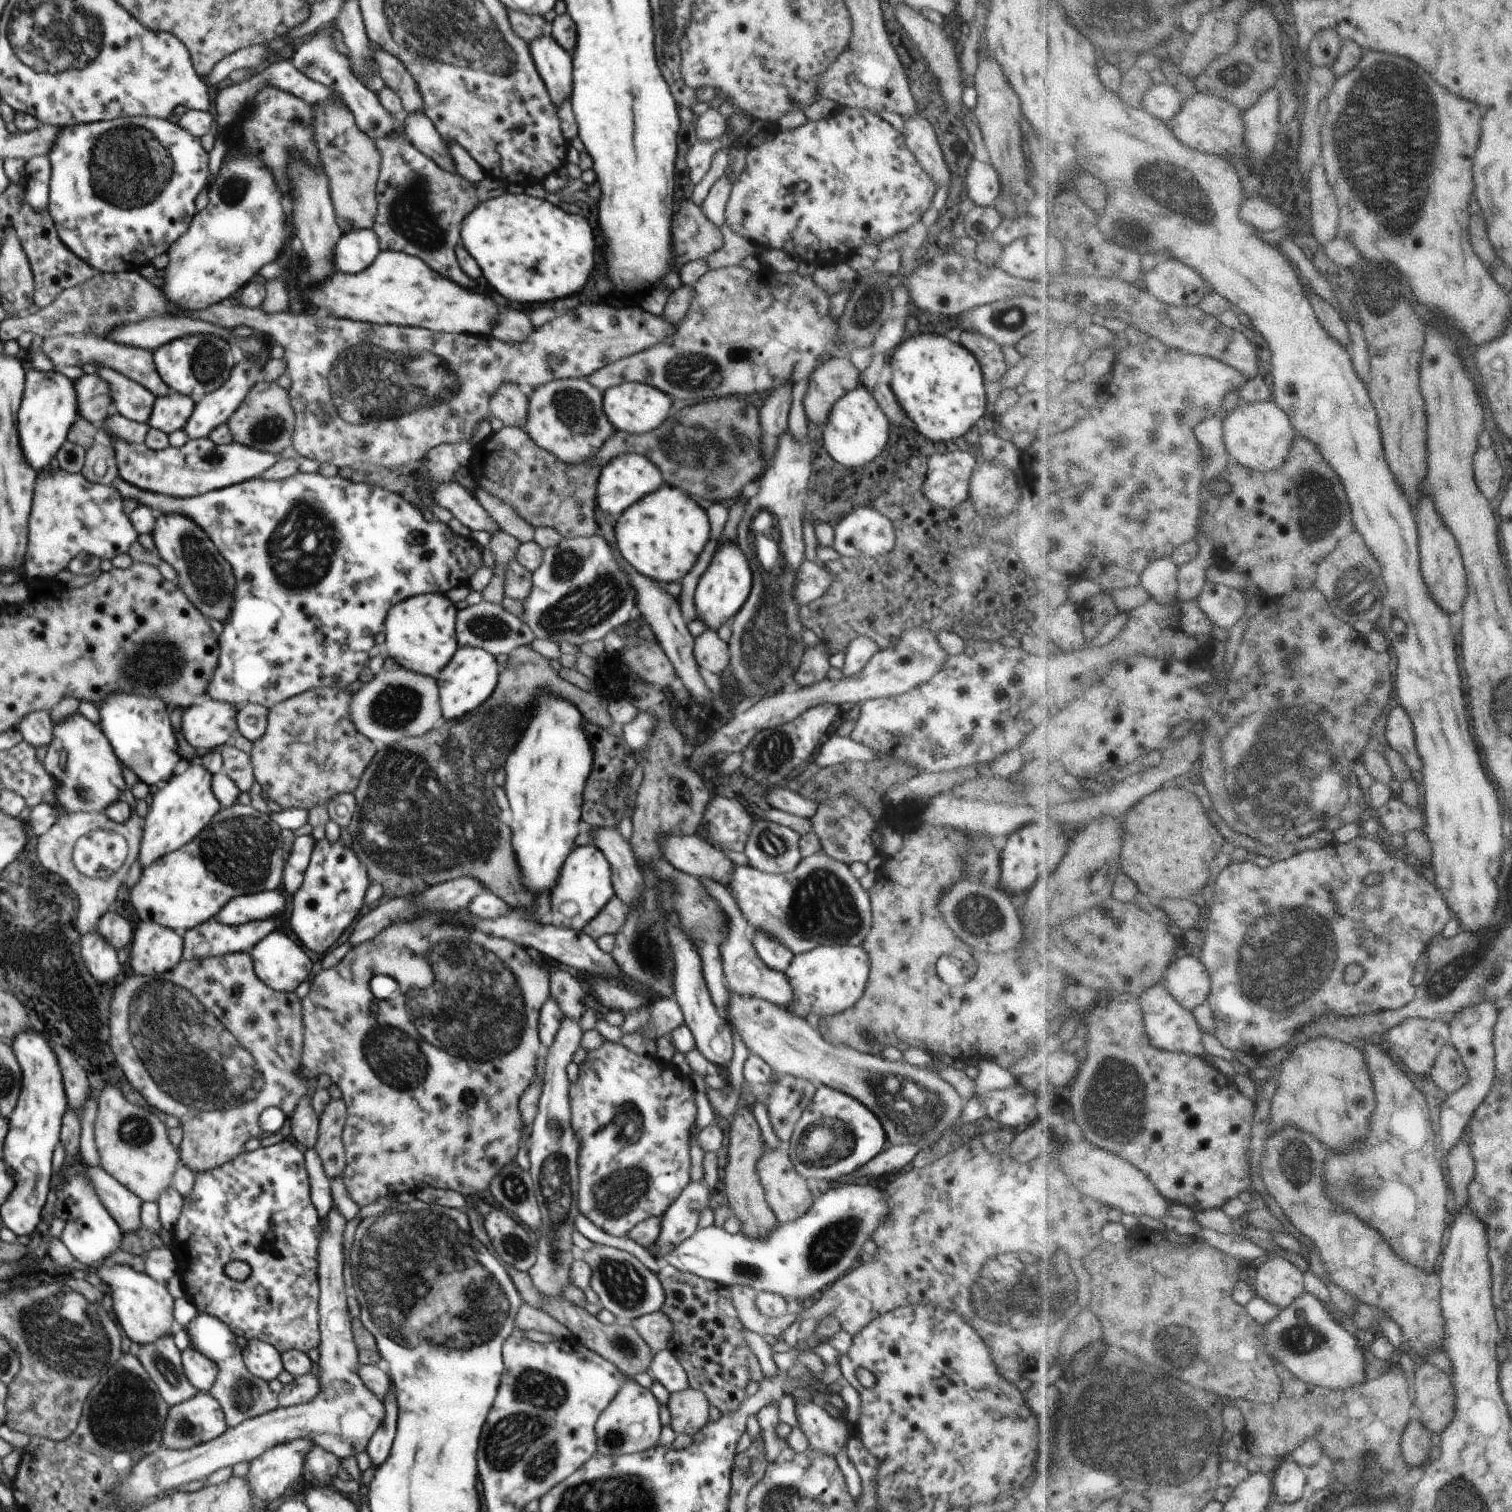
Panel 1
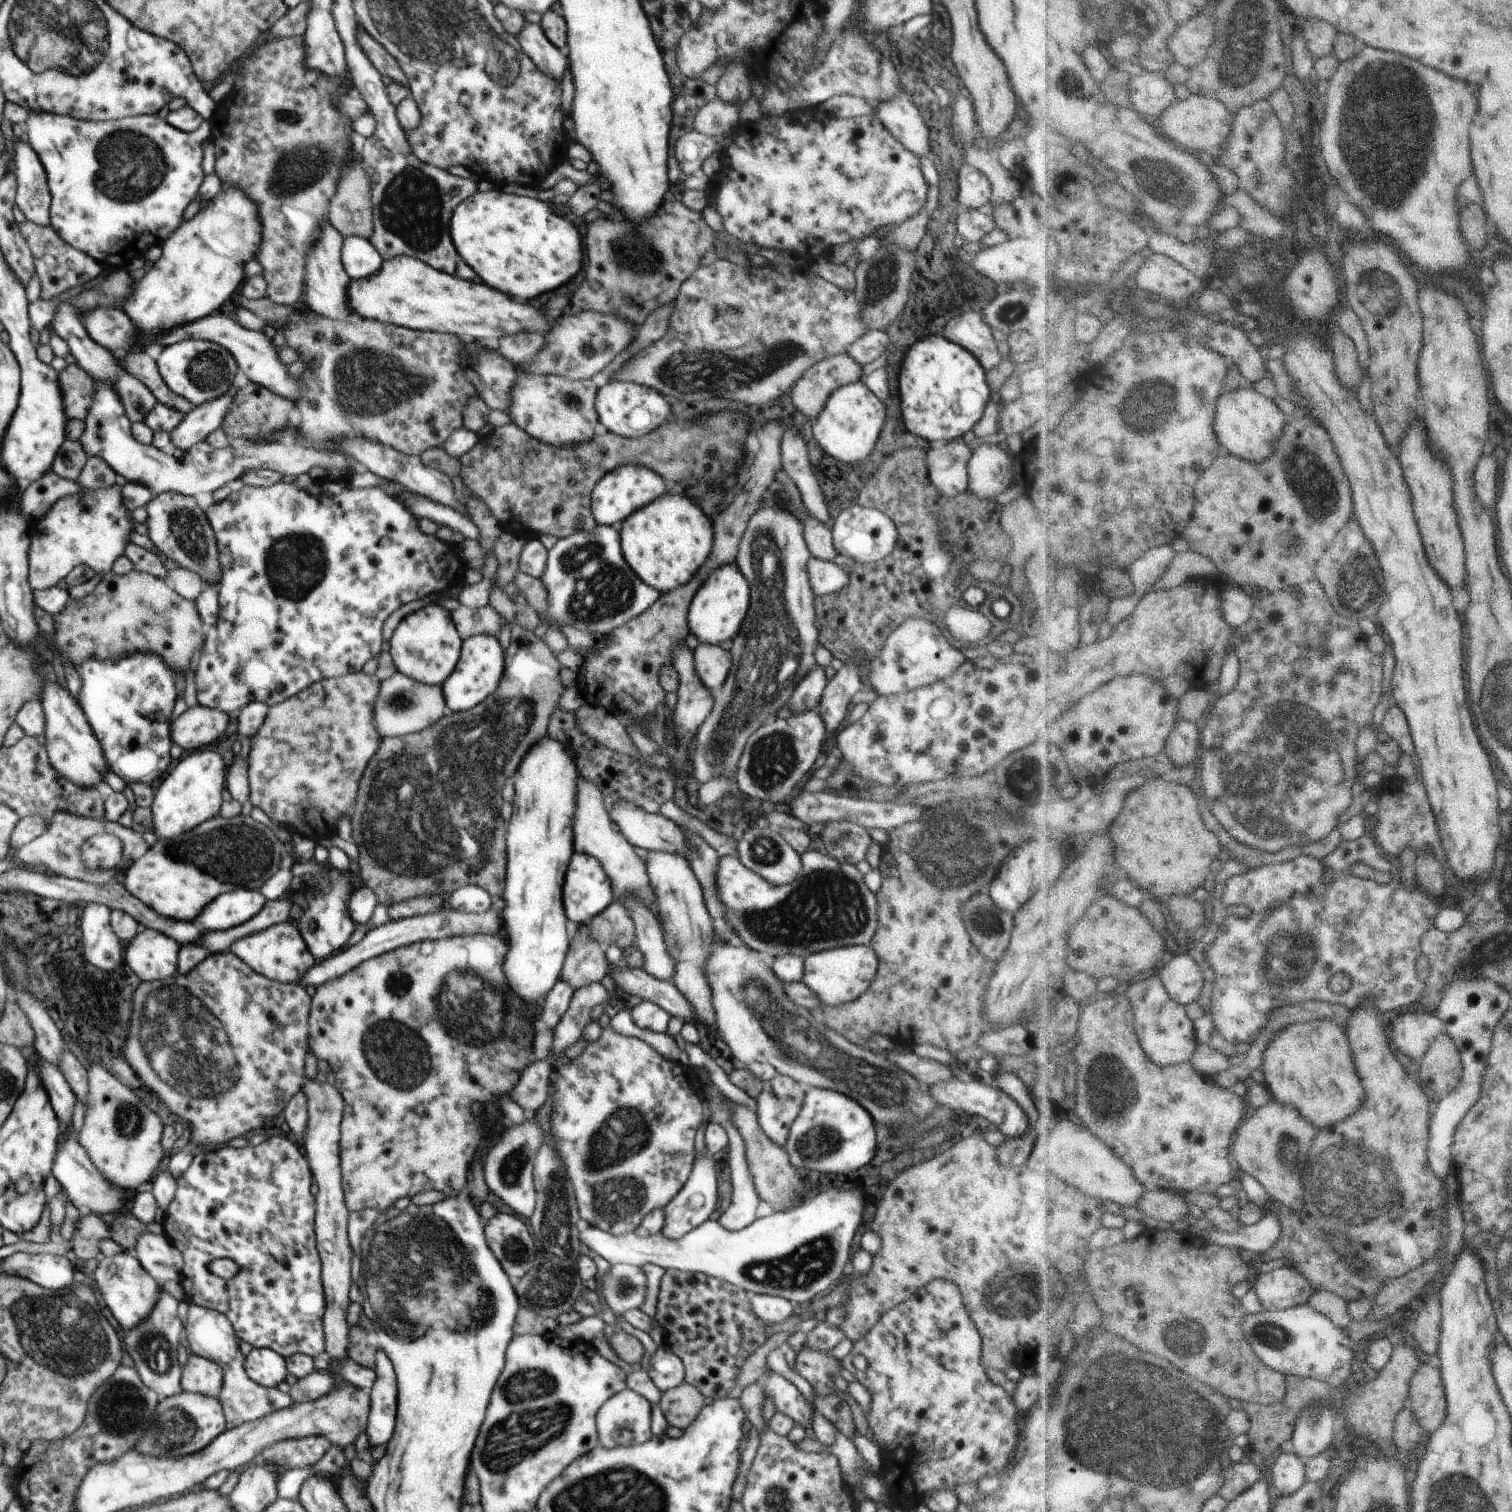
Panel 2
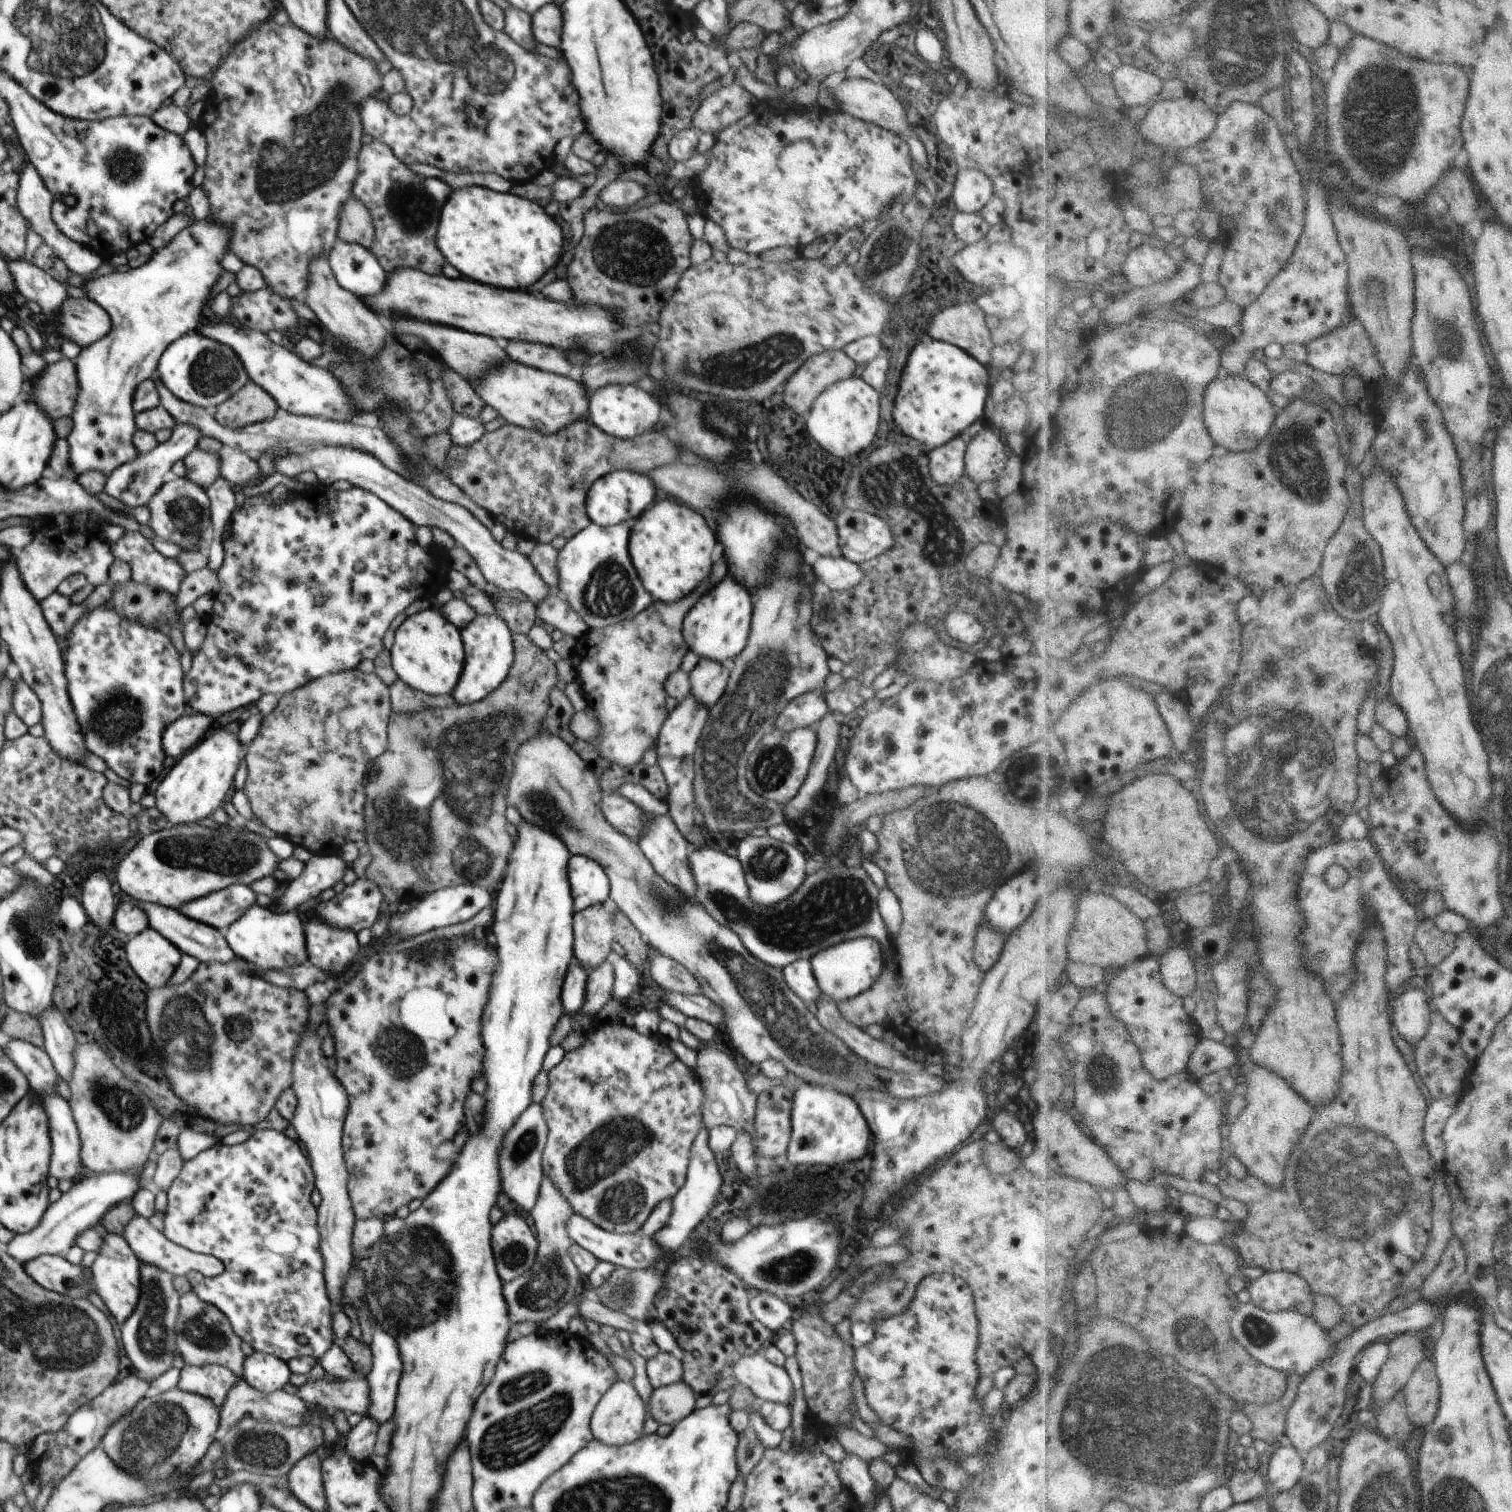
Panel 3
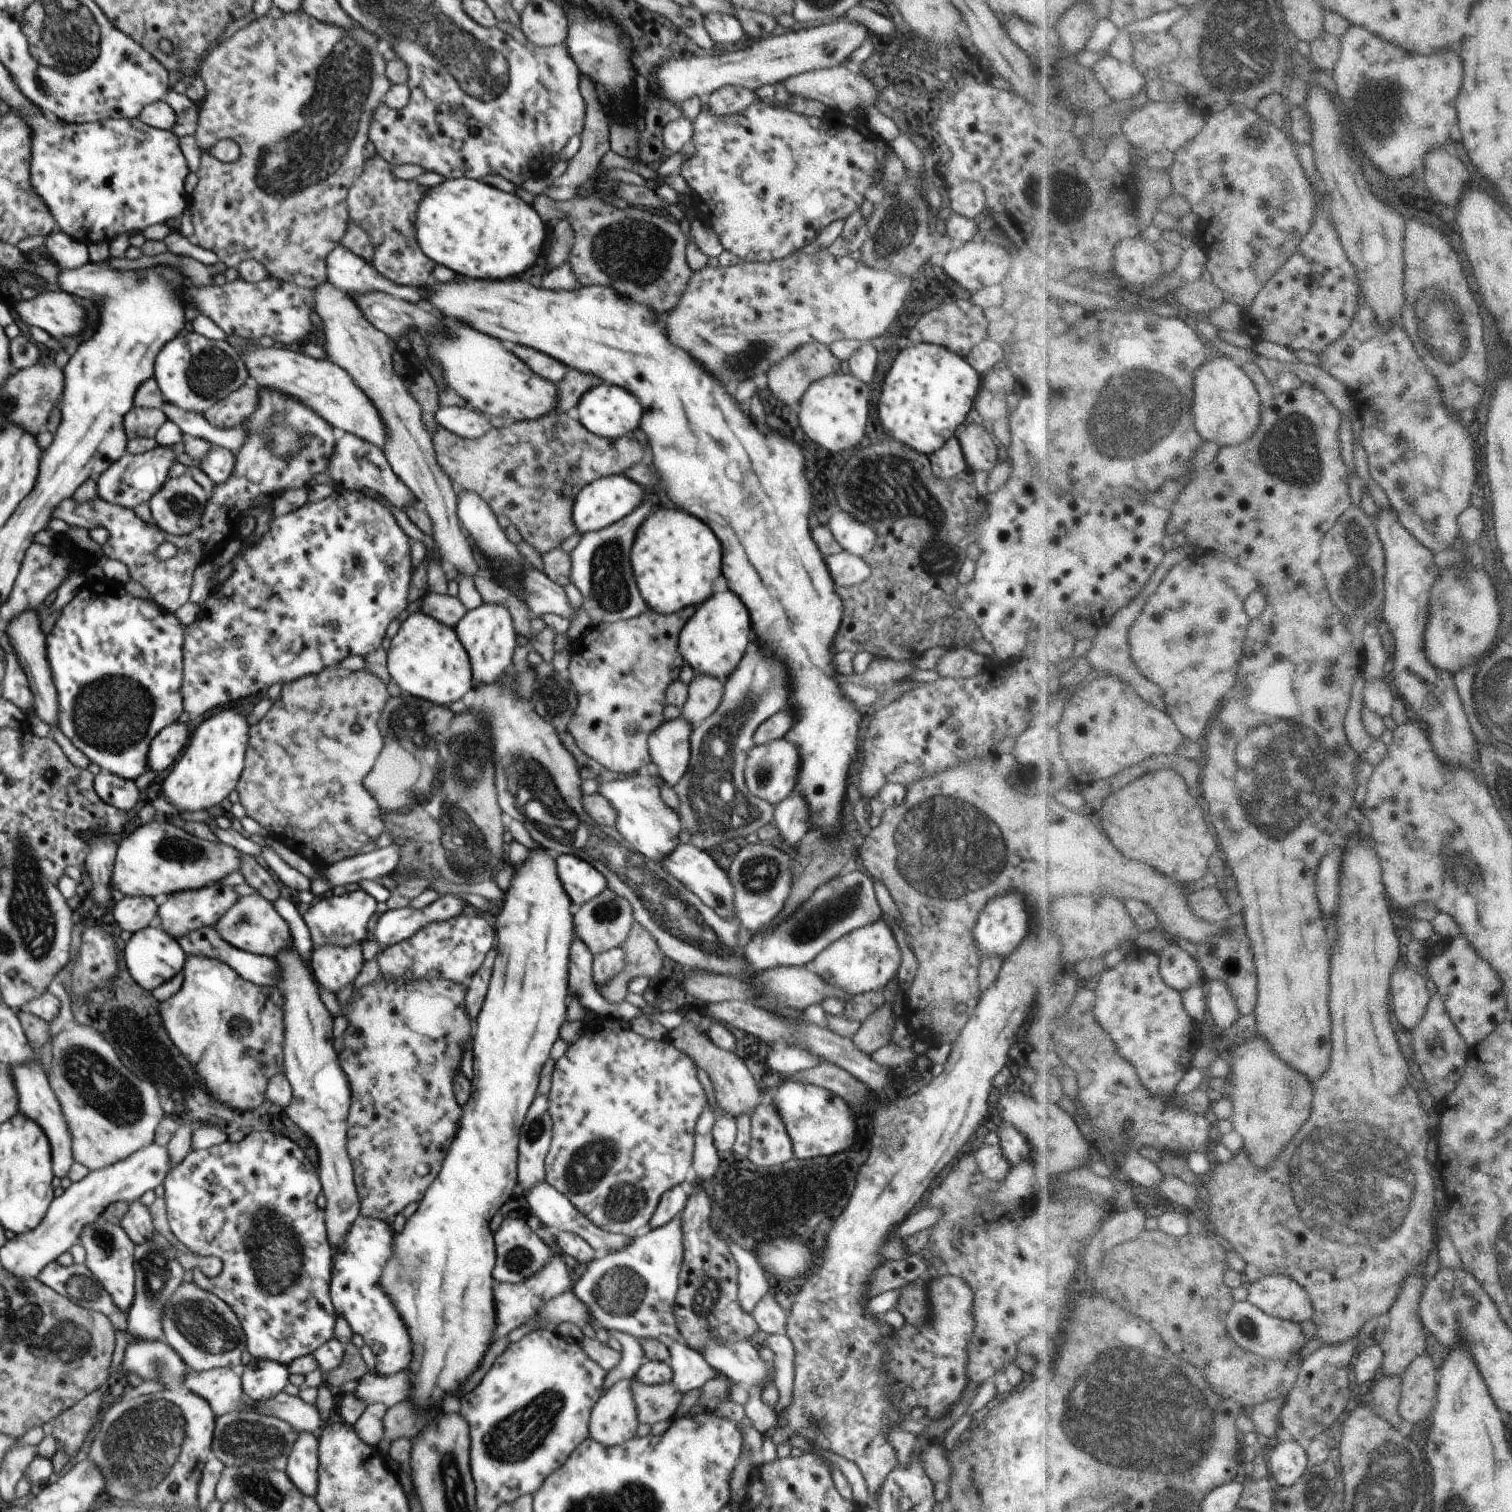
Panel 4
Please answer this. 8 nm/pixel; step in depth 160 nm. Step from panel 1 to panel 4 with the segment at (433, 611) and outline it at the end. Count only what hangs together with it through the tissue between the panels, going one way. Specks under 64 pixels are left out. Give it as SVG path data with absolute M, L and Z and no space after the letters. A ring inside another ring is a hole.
M422 612L406 615L400 623L387 651L387 667L404 694L445 706L466 694L472 684L471 664L455 629Z

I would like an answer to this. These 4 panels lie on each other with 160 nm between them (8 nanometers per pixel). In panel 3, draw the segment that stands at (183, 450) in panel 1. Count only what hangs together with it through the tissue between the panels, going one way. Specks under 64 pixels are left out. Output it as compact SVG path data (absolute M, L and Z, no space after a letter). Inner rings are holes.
M202 219L194 221L190 226L172 237L172 240L157 249L151 259L139 268L119 273L117 270L108 275L93 279L82 288L88 293L88 299L97 302L110 315L112 326L110 332L99 341L83 347L75 367L79 384L73 413L73 429L67 436L69 442L69 468L76 476L86 471L100 471L107 477L114 469L124 463L133 461L140 453L133 443L133 434L137 429L132 401L136 387L157 372L159 358L169 344L186 333L196 330L202 308L210 302L210 290L220 280L224 281L225 268L221 261L229 251L233 230L222 221ZM337 446L292 450L275 458L275 470L290 478L311 470L316 474L318 481L325 485L329 486L336 481L348 481L354 487L370 491L394 510L401 512L416 527L436 527L448 532L456 543L463 546L474 557L485 578L484 584L490 583L496 588L510 590L511 595L528 598L536 606L548 596L549 588L542 577L535 572L529 558L517 550L506 550L501 543L494 540L487 519L473 515L467 507L436 498L414 481L409 481L387 469L382 462L367 452ZM196 448L185 459L185 477L206 490L220 474L219 453Z

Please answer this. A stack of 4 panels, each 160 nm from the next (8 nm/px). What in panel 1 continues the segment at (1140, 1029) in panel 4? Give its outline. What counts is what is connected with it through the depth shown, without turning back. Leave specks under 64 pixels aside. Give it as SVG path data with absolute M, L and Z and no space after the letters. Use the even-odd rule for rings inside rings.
M1166 984L1156 985L1147 990L1141 998L1147 1020L1147 1029L1156 1046L1169 1051L1182 1051L1206 1057L1207 1046L1204 1042L1205 1032L1199 1018L1179 1002Z

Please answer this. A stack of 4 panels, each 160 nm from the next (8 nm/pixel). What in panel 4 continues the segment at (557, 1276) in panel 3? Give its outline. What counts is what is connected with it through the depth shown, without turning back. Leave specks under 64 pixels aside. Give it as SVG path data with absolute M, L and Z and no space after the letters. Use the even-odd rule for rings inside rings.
M552 1252L551 1259L536 1274L519 1283L498 1283L493 1285L496 1305L496 1338L508 1336L512 1330L530 1322L541 1311L548 1301L555 1299L558 1295L572 1290L574 1284L570 1279L568 1266L564 1258Z

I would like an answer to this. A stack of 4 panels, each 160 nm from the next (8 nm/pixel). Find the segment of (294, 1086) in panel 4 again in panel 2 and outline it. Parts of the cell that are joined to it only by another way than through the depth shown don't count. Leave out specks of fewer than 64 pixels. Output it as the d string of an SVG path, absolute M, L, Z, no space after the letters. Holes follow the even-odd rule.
M307 1080L302 1088L307 1096L308 1122L304 1134L306 1159L312 1171L313 1179L319 1186L315 1196L315 1237L316 1246L321 1258L321 1281L326 1299L323 1316L325 1334L325 1356L328 1359L343 1361L348 1358L349 1328L347 1310L351 1303L349 1290L351 1287L351 1260L353 1250L349 1243L347 1224L349 1210L346 1208L342 1188L340 1145L341 1122L346 1106L340 1091L328 1082L323 1084L317 1080Z

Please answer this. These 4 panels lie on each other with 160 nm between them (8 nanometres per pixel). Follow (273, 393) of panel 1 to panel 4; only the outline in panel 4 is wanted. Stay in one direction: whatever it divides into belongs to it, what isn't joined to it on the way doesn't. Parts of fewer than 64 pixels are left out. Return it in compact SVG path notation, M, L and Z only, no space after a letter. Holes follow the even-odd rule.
M249 381L207 408L202 414L210 424L218 428L229 429L240 426L259 407L258 387Z

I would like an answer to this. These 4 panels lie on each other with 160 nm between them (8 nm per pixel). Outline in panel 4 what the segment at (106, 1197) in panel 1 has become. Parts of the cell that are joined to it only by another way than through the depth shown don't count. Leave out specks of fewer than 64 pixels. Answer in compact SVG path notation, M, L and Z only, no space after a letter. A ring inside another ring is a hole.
M33 1059L24 1065L14 1065L10 1066L10 1068L16 1090L18 1091L19 1112L37 1122L49 1140L53 1176L58 1176L61 1179L64 1176L68 1176L68 1170L70 1170L72 1163L75 1162L73 1159L71 1134L63 1110L50 1086L42 1063L40 1060Z

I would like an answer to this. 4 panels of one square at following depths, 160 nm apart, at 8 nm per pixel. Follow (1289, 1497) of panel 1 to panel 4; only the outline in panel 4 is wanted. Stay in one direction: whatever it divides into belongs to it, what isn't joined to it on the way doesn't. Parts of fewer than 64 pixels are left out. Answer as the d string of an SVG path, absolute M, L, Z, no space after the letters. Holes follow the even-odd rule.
M1294 1440L1279 1443L1270 1455L1270 1474L1282 1487L1298 1484L1311 1465L1307 1448Z

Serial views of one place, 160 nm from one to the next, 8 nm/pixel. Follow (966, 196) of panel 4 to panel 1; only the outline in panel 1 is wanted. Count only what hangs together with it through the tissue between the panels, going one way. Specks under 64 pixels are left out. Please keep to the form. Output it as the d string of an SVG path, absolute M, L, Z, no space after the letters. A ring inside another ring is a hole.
M973 159L965 177L969 199L978 207L989 207L998 200L1001 179L997 170L990 164Z

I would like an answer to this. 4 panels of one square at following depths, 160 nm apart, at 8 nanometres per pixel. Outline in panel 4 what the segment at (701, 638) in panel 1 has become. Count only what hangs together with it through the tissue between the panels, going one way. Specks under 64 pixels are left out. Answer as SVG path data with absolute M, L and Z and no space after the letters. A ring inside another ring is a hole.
M696 674L689 683L689 695L680 717L684 717L695 729L718 708L723 681L712 675Z

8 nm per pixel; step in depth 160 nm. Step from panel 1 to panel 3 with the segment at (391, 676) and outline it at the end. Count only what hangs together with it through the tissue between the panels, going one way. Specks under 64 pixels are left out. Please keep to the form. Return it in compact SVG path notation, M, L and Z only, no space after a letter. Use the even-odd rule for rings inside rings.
M400 679L389 686L389 701L393 713L409 715L423 709L448 708L457 704L452 695L429 695L413 689Z

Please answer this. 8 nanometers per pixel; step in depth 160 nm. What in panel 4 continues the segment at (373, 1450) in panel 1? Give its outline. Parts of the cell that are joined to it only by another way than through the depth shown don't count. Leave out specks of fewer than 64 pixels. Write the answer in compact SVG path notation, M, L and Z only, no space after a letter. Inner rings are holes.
M359 1215L345 1237L345 1242L336 1249L332 1268L330 1298L338 1316L343 1316L352 1330L362 1336L365 1344L376 1355L376 1375L392 1376L406 1371L412 1360L412 1341L401 1316L393 1302L383 1291L379 1280L384 1265L392 1256L393 1230L390 1221L379 1221Z

